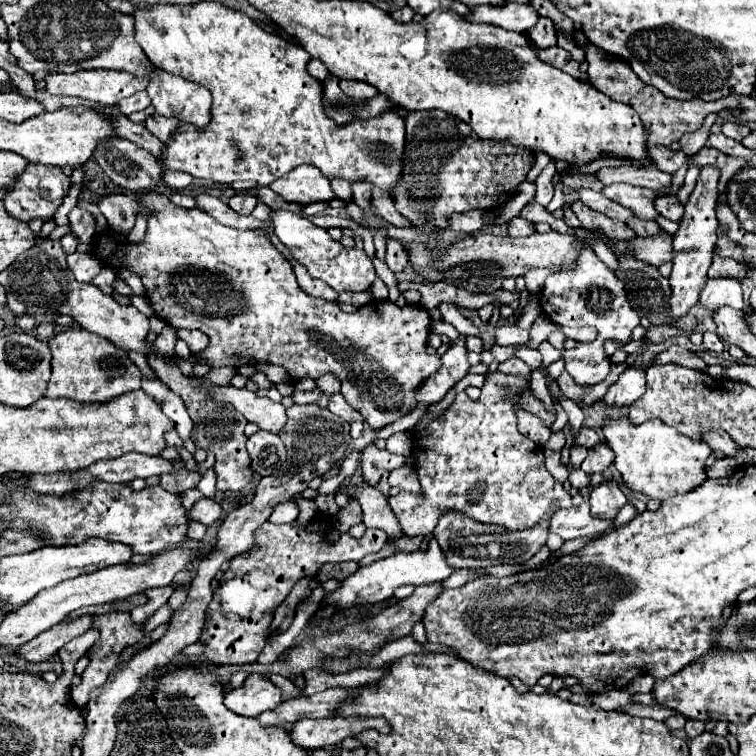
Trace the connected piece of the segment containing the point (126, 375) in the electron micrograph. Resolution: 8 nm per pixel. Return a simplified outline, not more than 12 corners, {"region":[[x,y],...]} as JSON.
{"region":[[91,331],[49,341],[47,397],[107,403],[141,389],[127,353]]}

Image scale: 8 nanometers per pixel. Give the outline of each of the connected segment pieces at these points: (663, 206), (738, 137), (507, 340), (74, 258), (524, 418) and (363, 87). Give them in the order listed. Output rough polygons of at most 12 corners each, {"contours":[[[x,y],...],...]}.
{"contours":[[[657,197],[655,209],[665,219],[683,217],[683,205],[673,197]],[[725,121],[723,135],[743,141],[751,133],[747,125]],[[501,325],[495,333],[497,345],[525,345],[529,331]],[[71,253],[67,263],[81,283],[101,271],[93,253]],[[517,411],[519,431],[537,445],[549,441],[551,429],[539,417]],[[340,80],[353,99],[370,99],[378,90],[363,81]]]}

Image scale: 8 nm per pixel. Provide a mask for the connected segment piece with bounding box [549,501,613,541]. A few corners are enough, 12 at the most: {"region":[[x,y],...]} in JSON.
{"region":[[589,501],[559,509],[549,533],[561,539],[603,533],[613,521],[595,521]]}

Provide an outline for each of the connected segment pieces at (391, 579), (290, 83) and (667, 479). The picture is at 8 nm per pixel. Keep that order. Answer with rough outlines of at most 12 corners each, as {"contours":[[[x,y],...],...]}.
{"contours":[[[443,551],[395,553],[359,567],[321,601],[349,609],[387,601],[399,585],[445,581]],[[223,3],[135,9],[207,87],[165,169],[263,187],[299,165],[391,193],[405,123],[335,125],[311,55]],[[605,417],[627,489],[663,501],[707,481],[709,445],[661,419]]]}

